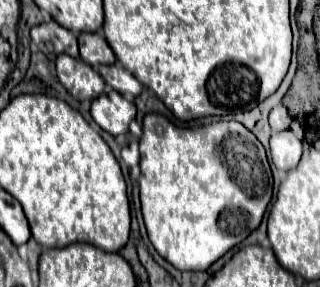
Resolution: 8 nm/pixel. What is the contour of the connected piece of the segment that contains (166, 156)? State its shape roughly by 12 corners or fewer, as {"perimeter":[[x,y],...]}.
{"perimeter":[[148,114],[140,202],[178,270],[260,226],[266,150],[240,122]]}

